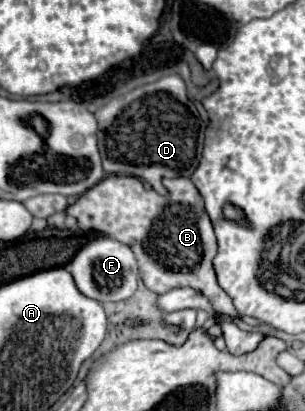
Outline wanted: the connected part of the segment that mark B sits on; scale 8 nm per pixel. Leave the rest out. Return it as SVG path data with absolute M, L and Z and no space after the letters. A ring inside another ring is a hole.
M109 175L65 211L77 219L79 229L97 231L129 245L137 257L141 279L153 293L163 295L171 289L193 287L211 301L217 313L241 317L235 311L231 297L217 285L211 263L217 253L217 241L209 215L203 209L203 197L191 179L169 179L169 193L157 195L153 189L145 189L137 177Z

